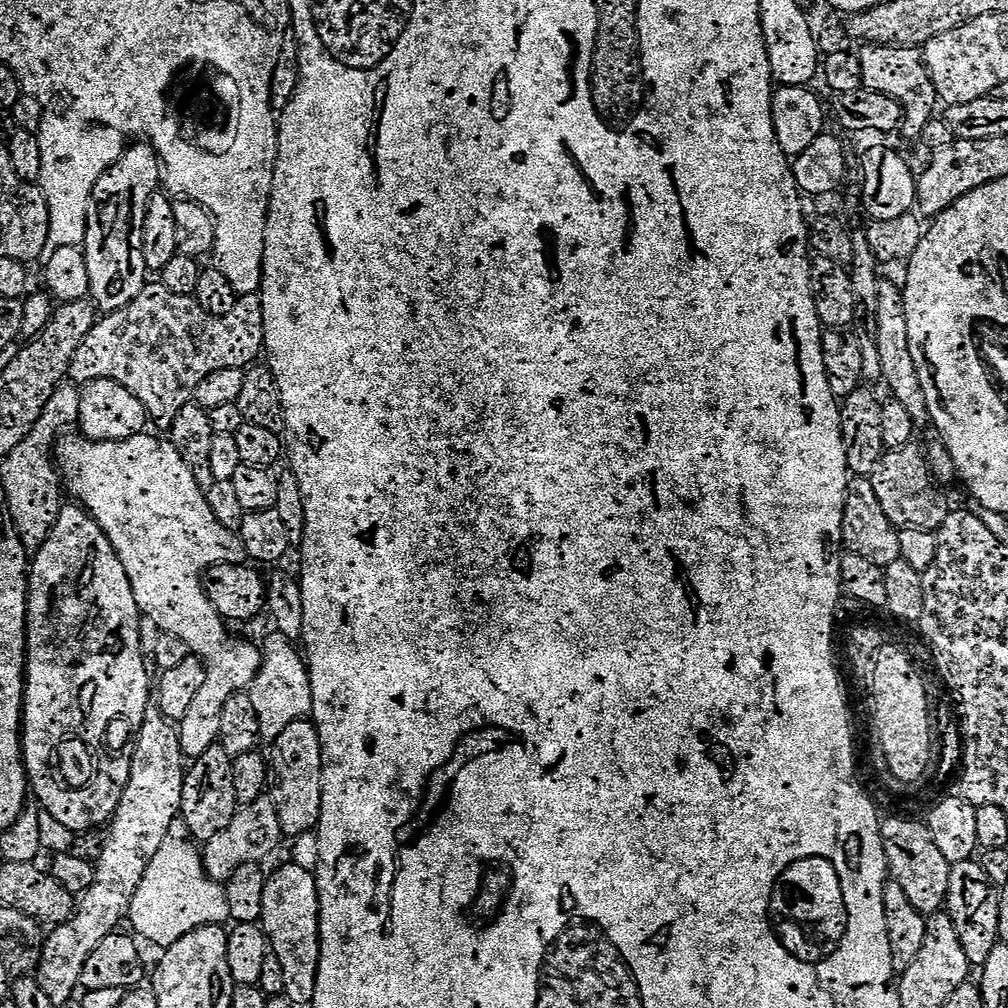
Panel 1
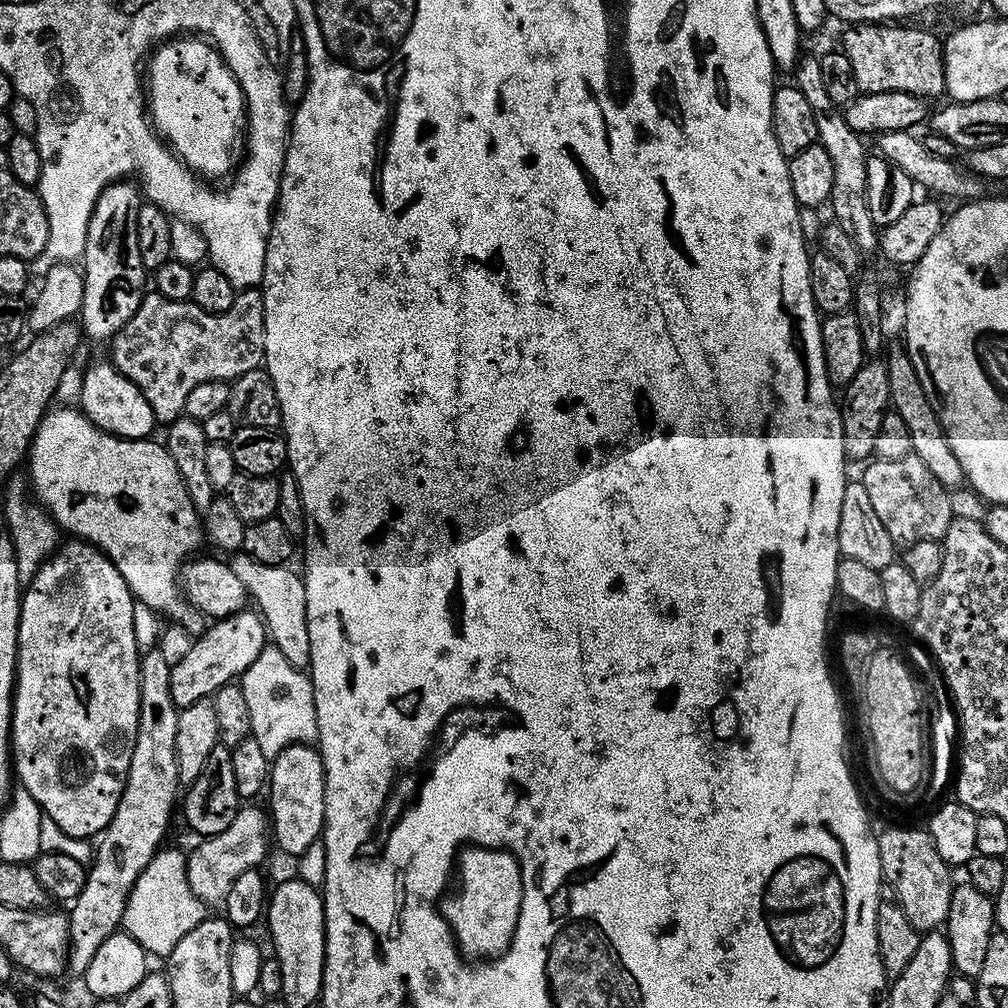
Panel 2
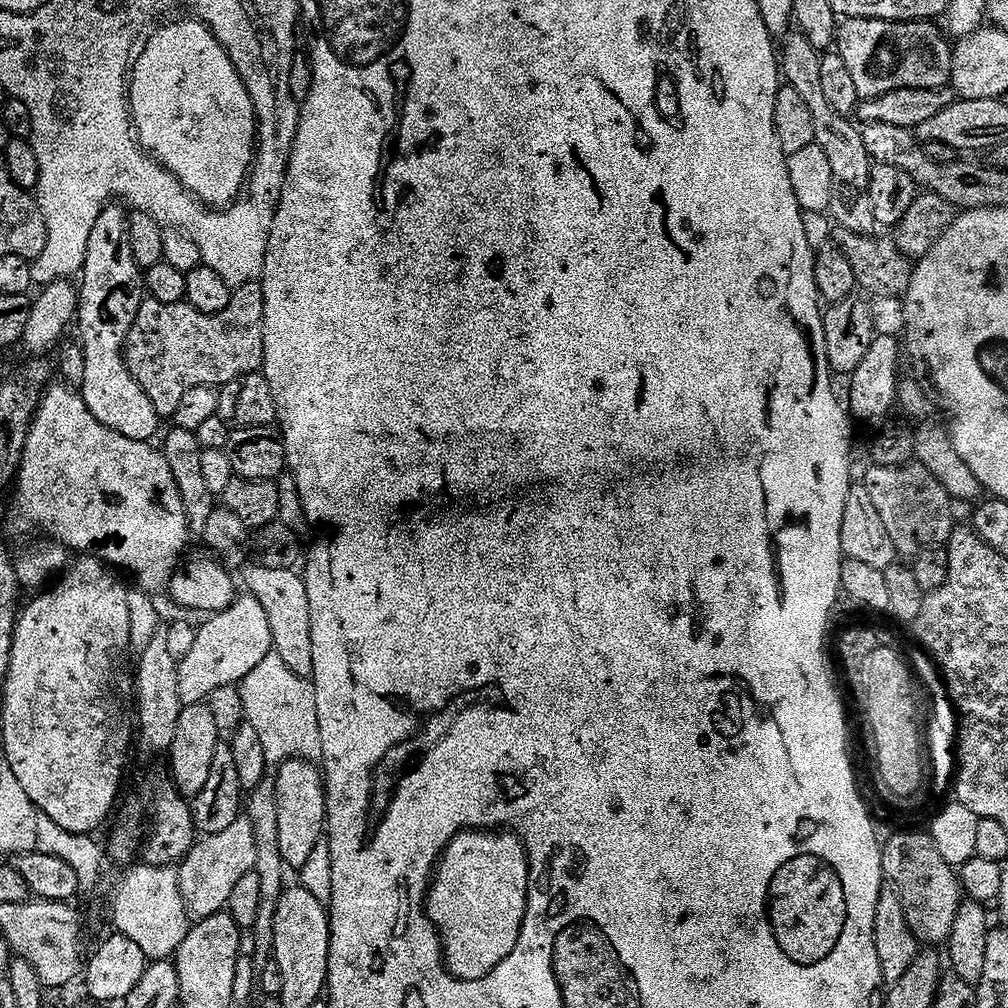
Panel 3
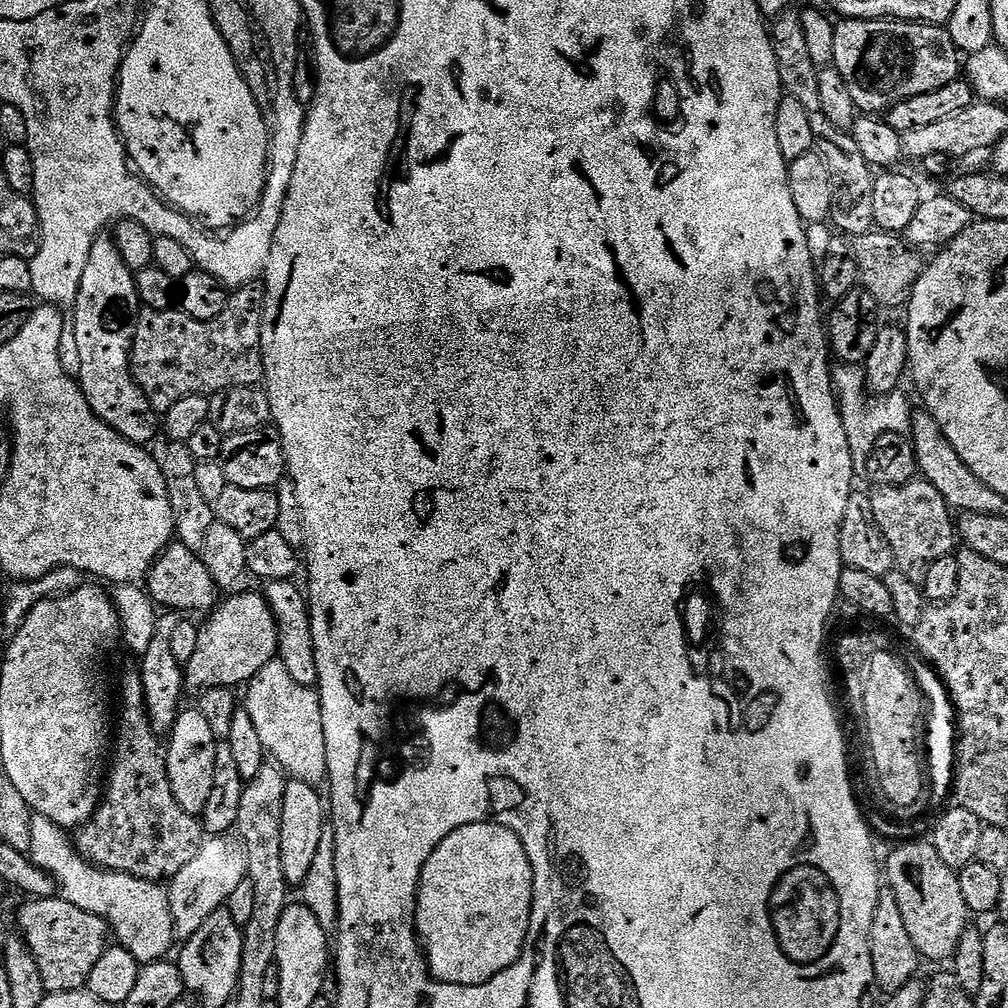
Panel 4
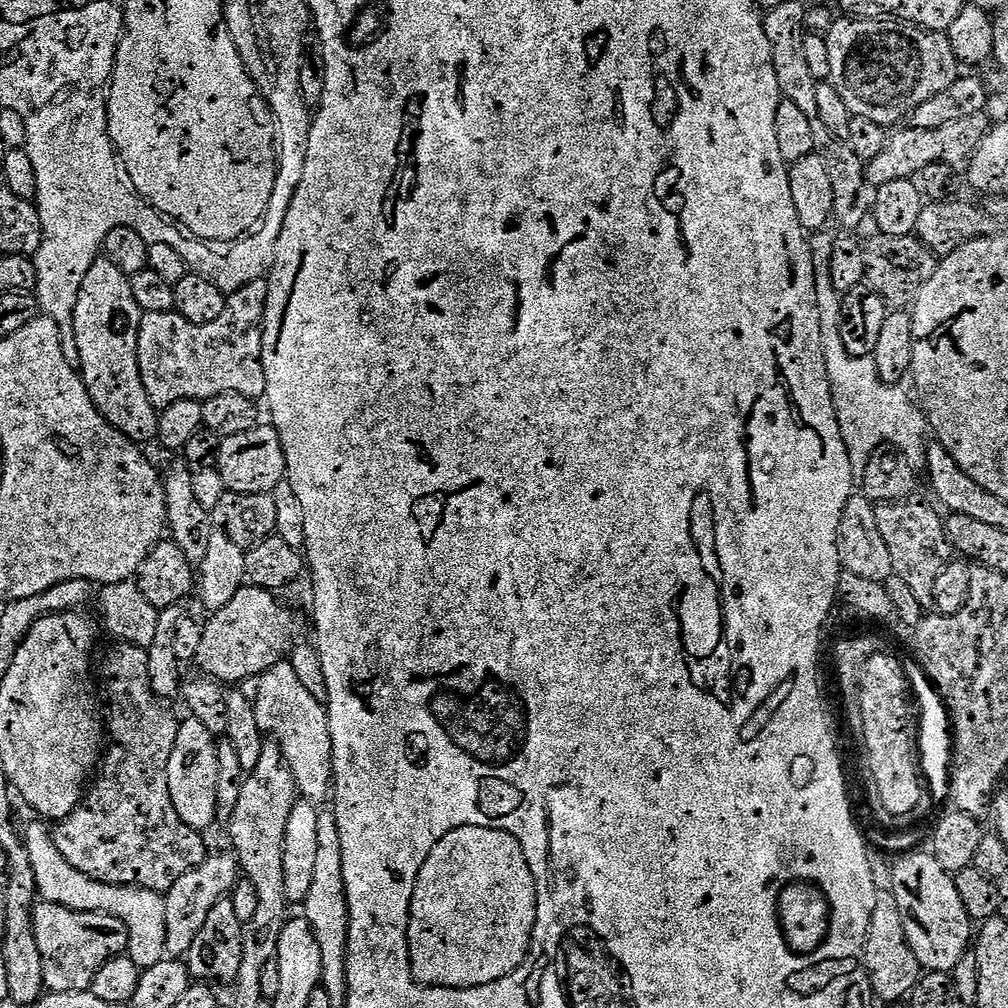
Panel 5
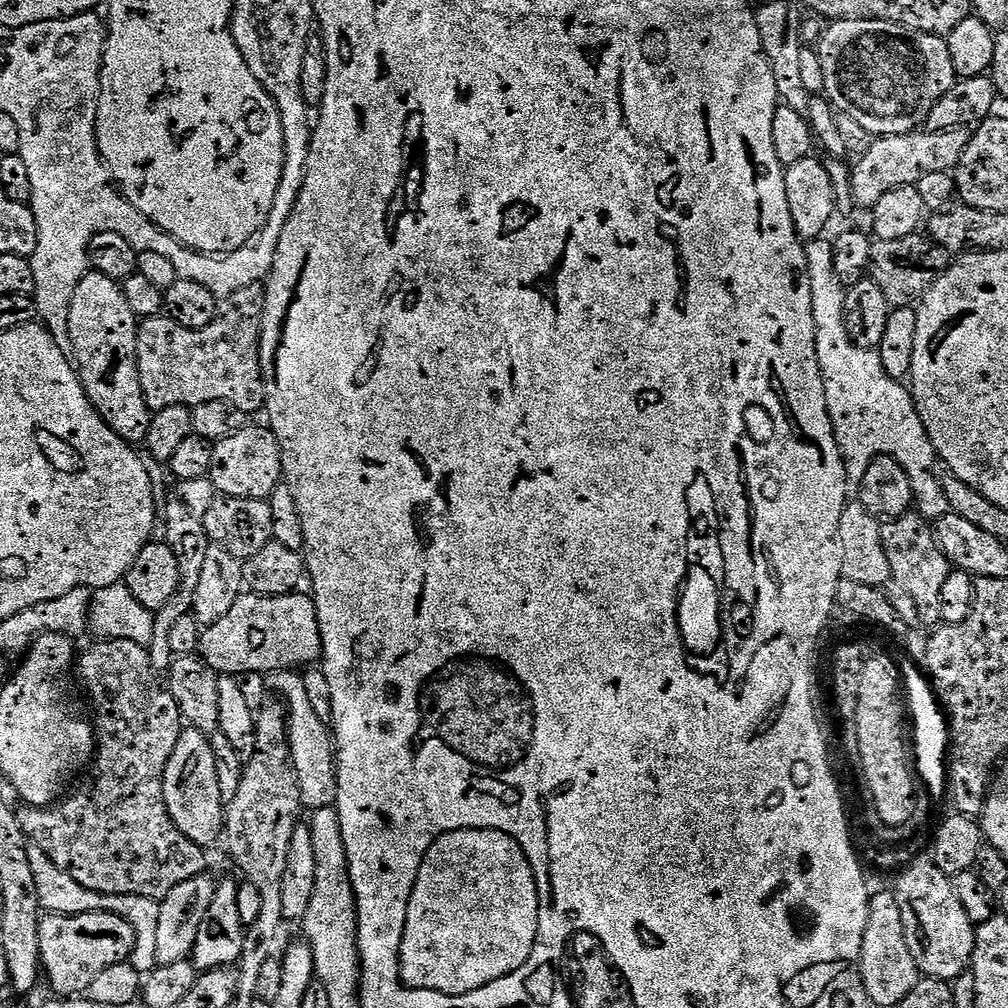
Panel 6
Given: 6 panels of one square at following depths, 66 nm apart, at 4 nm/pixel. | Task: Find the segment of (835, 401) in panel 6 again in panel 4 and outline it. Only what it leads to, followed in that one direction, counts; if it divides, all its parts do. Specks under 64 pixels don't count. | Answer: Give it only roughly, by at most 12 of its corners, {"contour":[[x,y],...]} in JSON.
{"contour":[[863,367],[833,371],[852,471],[867,473],[882,434],[911,433],[900,390],[871,395]]}

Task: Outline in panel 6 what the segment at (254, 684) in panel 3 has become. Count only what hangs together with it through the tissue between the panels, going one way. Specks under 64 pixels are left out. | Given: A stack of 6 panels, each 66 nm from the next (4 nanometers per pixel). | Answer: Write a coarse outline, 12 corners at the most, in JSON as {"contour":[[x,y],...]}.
{"contour":[[299,671],[266,680],[288,712],[305,809],[336,802],[336,754]]}

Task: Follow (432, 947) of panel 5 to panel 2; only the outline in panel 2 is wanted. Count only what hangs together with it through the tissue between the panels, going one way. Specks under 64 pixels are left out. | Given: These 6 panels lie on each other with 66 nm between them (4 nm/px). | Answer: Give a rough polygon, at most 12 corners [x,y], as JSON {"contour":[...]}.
{"contour":[[469,846],[442,900],[469,961],[508,951],[522,910],[511,852]]}

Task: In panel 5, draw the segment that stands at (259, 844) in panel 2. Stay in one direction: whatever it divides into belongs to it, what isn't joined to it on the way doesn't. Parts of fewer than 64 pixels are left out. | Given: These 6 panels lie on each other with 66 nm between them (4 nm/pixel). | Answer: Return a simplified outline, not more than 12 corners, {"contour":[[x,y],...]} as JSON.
{"contour":[[209,855],[164,896],[165,953],[187,957],[236,886],[235,855]]}

